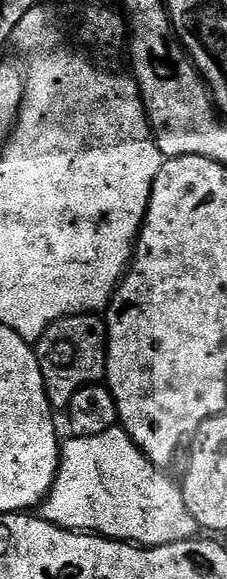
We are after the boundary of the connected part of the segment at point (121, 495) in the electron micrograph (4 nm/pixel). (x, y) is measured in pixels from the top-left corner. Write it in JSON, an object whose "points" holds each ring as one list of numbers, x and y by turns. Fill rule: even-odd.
{"points":[[121,425,100,436,67,439,61,443,58,475,40,507,41,517,61,530,99,534,139,548,188,542,199,533,184,504,181,485,151,464]]}

